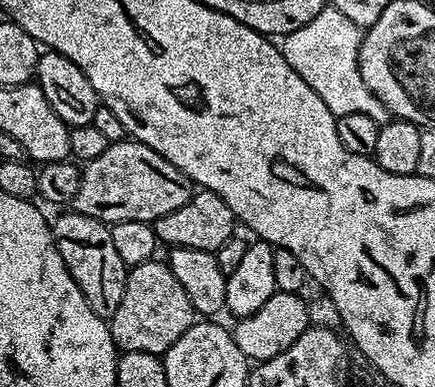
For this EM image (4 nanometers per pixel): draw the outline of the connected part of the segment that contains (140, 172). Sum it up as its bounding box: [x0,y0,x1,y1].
[71,139,194,226]

